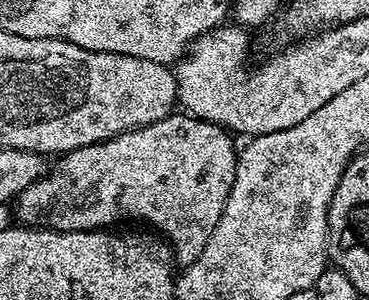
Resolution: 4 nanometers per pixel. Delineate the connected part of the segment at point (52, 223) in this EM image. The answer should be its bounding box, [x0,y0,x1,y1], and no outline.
[16,113,239,269]

